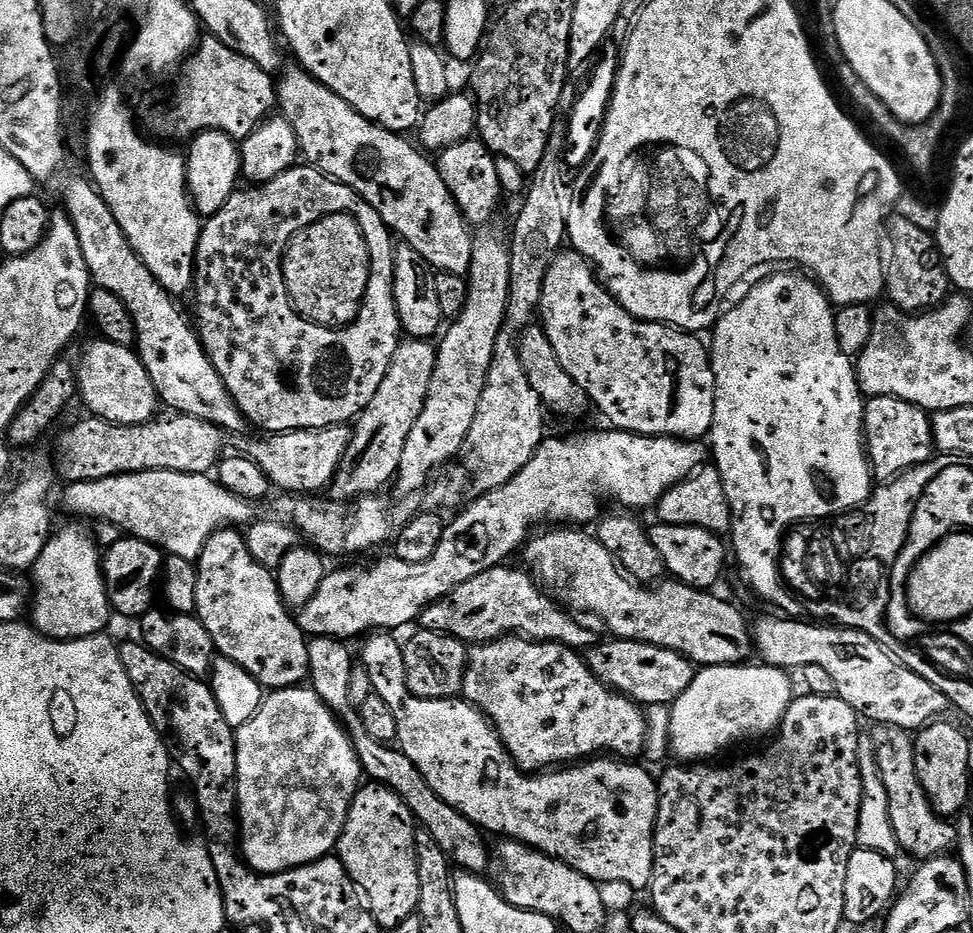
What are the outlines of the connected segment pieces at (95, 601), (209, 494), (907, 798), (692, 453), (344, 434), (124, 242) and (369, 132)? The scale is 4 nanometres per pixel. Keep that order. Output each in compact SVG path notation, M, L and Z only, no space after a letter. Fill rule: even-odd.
M68 522L48 540L46 550L38 554L38 562L30 569L34 589L30 605L31 627L49 640L81 640L99 636L105 631L108 619L114 616L108 603L108 587L104 581L102 549L95 535L80 522Z
M150 470L121 476L107 476L101 480L77 480L69 483L67 487L64 492L64 508L72 515L69 517L83 518L85 521L89 520L88 522L105 520L118 526L121 533L129 537L145 540L147 544L152 544L168 556L177 556L191 562L199 561L206 542L220 529L229 526L247 526L258 516L258 513L252 509L255 508L253 501L243 500L230 494L230 490L226 490L208 474Z
M877 724L871 730L882 786L886 786L890 826L894 826L894 838L899 851L917 856L920 862L951 853L956 842L956 825L951 819L937 815L928 801L928 795L922 790L922 784L918 782L918 772L914 766L916 742L913 733L889 724Z
M607 430L608 432L592 432L589 436L580 436L577 440L550 440L544 438L539 446L537 446L536 453L530 458L530 462L523 466L521 472L516 477L511 478L510 482L506 482L504 488L495 489L492 492L485 492L477 495L476 501L469 506L465 512L457 514L453 520L449 519L444 525L444 533L442 534L442 542L438 542L438 550L434 550L434 555L427 562L402 562L395 558L389 560L380 560L377 564L372 564L369 568L340 568L337 572L329 571L325 575L322 586L318 586L318 594L314 594L314 598L310 598L310 602L306 606L298 609L298 623L305 637L311 638L313 636L332 636L335 640L342 640L345 642L351 641L351 636L363 637L365 634L375 633L377 630L396 630L392 628L404 628L407 624L415 625L420 619L420 615L424 613L434 602L438 602L442 598L446 598L446 594L450 594L458 586L462 586L462 582L470 582L470 578L478 578L478 574L482 574L491 568L499 568L512 555L519 553L521 549L527 545L530 539L530 533L533 530L539 529L541 526L588 526L593 522L599 521L602 516L600 512L600 492L604 496L609 496L616 504L621 504L621 509L636 510L632 508L648 508L648 510L655 509L656 503L661 500L666 494L666 490L670 490L674 486L678 486L678 482L687 480L689 476L700 471L705 467L706 461L709 459L710 452L707 447L703 448L703 443L700 440L677 440L670 436L635 436L632 432L621 432L619 430ZM595 448L608 448L604 452L604 456L608 460L596 460Z
M337 426L335 428L304 428L300 432L282 432L269 435L268 440L252 440L246 449L246 455L270 478L273 489L284 491L284 494L316 494L329 487L336 478L336 471L340 469L340 464L344 460L344 455L348 449L350 432L347 427Z
M72 180L64 188L63 211L68 213L70 222L74 222L74 230L78 234L78 243L82 245L82 258L86 258L88 273L92 275L96 288L105 288L114 294L126 306L130 318L134 322L136 331L135 351L138 353L140 361L146 366L146 374L150 374L150 382L154 382L154 390L159 403L164 404L173 413L182 416L193 416L202 418L202 422L210 422L218 426L226 434L240 432L247 429L249 423L247 418L238 410L230 390L226 390L226 382L218 374L218 370L210 362L206 350L202 346L197 329L193 327L186 317L180 313L177 301L166 291L164 287L150 274L150 270L138 258L138 254L130 246L126 234L122 234L122 226L118 226L118 218L110 214L110 206L100 197L96 191L96 185L84 180Z
M287 68L283 69L279 77L276 99L279 111L284 111L281 112L283 119L292 127L296 141L300 143L300 156L308 159L305 161L311 167L325 172L331 180L350 186L350 190L354 190L367 204L374 206L374 210L382 214L386 226L392 229L403 243L414 246L414 250L418 250L418 254L422 254L422 258L426 258L426 262L437 273L449 272L455 276L467 277L468 268L472 265L474 232L460 213L460 208L450 194L446 182L442 182L439 167L433 161L431 164L428 161L431 159L413 141L412 145L407 135L392 132L380 124L373 124L358 110L354 110L350 102L346 102L338 94L334 94L334 90L315 80L304 68Z

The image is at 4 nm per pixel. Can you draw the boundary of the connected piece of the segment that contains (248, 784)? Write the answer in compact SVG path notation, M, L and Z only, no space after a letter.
M277 688L269 691L260 704L258 714L245 724L235 729L236 734L236 818L238 821L238 847L240 855L249 869L261 874L289 872L292 868L301 868L304 864L312 864L316 860L329 855L339 845L344 823L348 821L348 811L352 799L362 787L362 769L358 762L358 754L354 750L352 740L344 730L344 725L337 720L333 712L319 710L308 720L308 736L296 736L296 688Z

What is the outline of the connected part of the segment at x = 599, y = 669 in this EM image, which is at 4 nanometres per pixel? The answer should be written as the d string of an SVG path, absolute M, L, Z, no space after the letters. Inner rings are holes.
M605 639L586 652L588 668L607 688L619 692L641 706L649 704L672 705L682 694L686 686L696 677L697 669L685 656L671 652L668 648L659 648L653 644L643 644L637 640Z

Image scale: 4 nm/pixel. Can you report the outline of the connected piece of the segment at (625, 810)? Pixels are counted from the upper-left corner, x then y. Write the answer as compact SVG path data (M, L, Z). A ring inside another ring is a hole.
M372 634L363 641L364 649L358 652L359 663L366 670L366 674L370 674L370 682L374 695L382 698L382 702L386 702L390 706L390 710L394 710L394 718L398 721L398 734L395 743L400 751L406 754L406 758L410 758L410 762L414 762L414 766L418 766L418 770L422 774L422 778L426 778L426 782L430 782L430 790L434 790L434 794L438 794L438 798L442 798L450 806L454 806L454 810L458 810L467 818L470 823L476 825L477 828L485 833L497 832L497 837L507 838L510 840L520 840L524 844L528 844L531 848L538 849L539 852L545 852L548 856L552 856L556 860L561 860L564 864L569 864L574 870L578 870L582 874L586 874L586 878L595 880L601 885L607 884L625 884L628 888L644 888L647 889L652 883L652 867L654 866L654 834L656 833L656 815L658 814L658 806L660 805L660 790L658 787L657 777L651 776L647 772L647 767L639 768L636 762L625 762L620 758L589 758L583 762L577 763L575 766L564 766L559 770L548 770L543 774L529 774L521 772L520 767L510 758L510 754L504 749L504 743L500 740L499 734L492 727L491 720L484 713L469 704L463 698L453 698L451 700L419 700L410 690L410 686L406 686L406 662L404 661L404 649L401 641L396 641L392 634Z

